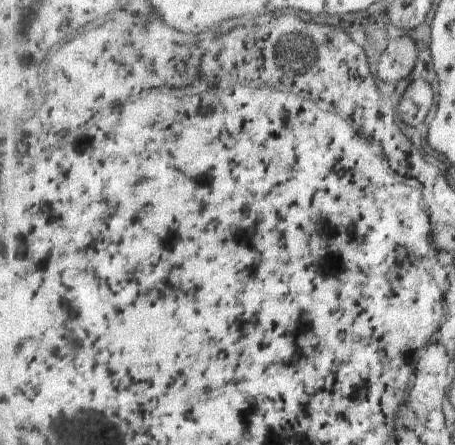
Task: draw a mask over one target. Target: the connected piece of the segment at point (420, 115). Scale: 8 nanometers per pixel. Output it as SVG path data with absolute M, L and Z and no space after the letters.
M416 79L406 91L404 101L400 105L400 113L404 115L406 123L412 127L422 125L434 105L434 97L436 97L434 87L426 79Z

